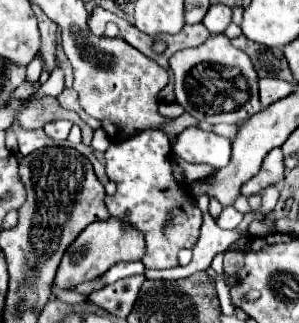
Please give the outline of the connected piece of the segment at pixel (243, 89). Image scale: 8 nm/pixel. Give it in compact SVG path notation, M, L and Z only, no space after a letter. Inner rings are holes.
M213 34L207 42L197 48L189 48L187 54L177 52L169 58L175 74L175 96L177 102L197 120L209 124L241 124L249 116L261 110L257 72L245 52L235 48L225 34Z

